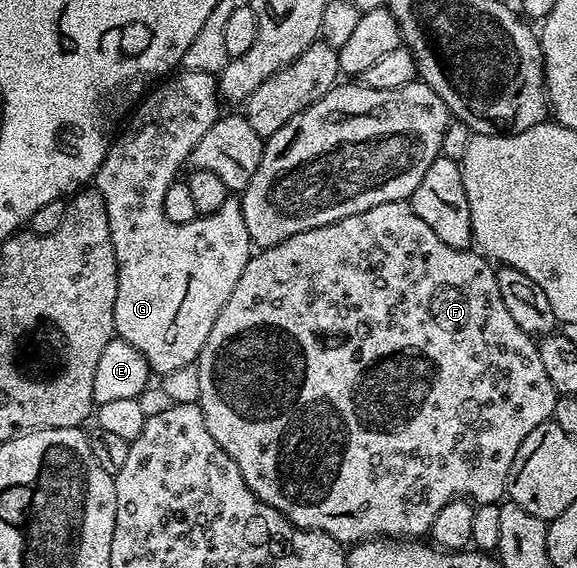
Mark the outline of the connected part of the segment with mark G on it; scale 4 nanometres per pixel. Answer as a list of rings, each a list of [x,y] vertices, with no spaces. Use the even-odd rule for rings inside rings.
[[[183,70],[165,78],[135,106],[131,117],[123,126],[125,128],[122,127],[114,137],[118,145],[114,145],[114,149],[108,149],[94,176],[94,190],[102,193],[102,201],[106,201],[110,241],[114,245],[116,258],[118,293],[114,301],[114,331],[119,338],[134,345],[134,349],[138,349],[138,353],[146,357],[149,368],[155,374],[157,371],[157,376],[160,377],[169,375],[174,369],[193,366],[200,358],[202,345],[206,345],[206,337],[210,337],[210,329],[214,329],[214,321],[218,313],[222,313],[222,305],[230,301],[230,293],[234,293],[238,277],[242,277],[248,260],[254,254],[254,244],[246,229],[246,217],[242,217],[239,198],[229,197],[216,212],[185,223],[168,220],[166,213],[160,215],[160,155],[152,155],[152,119],[144,119],[140,127],[136,127],[136,121],[144,107],[154,97],[164,93],[178,93],[180,103],[176,105],[176,109],[186,111],[184,155],[190,158],[191,151],[219,119],[222,109],[218,103],[220,94],[217,78],[208,72]],[[186,77],[190,77],[190,85],[184,83]]]

